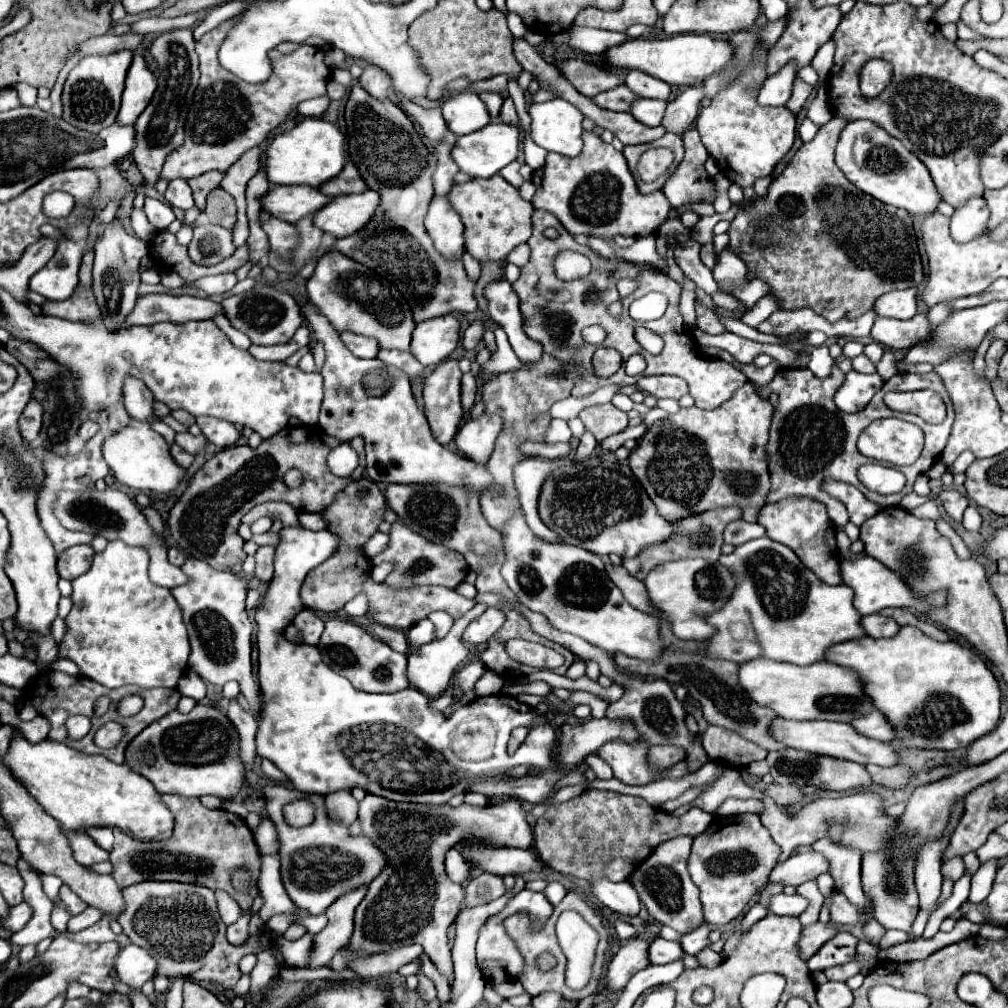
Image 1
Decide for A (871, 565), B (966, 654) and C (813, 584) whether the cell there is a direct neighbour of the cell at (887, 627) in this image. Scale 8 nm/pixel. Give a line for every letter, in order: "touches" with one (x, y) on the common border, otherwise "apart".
A: touches (870, 614)
B: touches (883, 637)
C: touches (861, 626)

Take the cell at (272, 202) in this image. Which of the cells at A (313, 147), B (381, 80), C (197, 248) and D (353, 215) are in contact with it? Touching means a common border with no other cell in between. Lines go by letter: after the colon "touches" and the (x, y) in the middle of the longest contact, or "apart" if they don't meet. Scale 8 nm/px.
A: touches (294, 184)
B: apart
C: apart
D: touches (321, 206)

